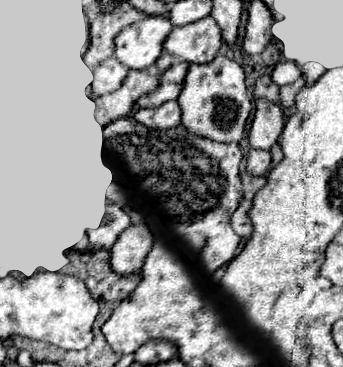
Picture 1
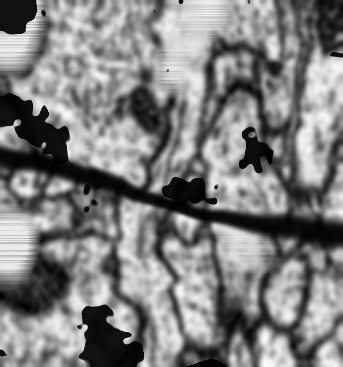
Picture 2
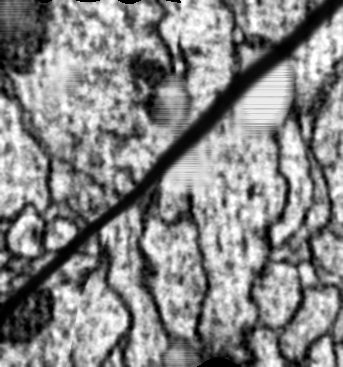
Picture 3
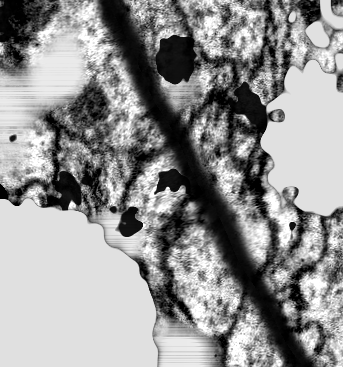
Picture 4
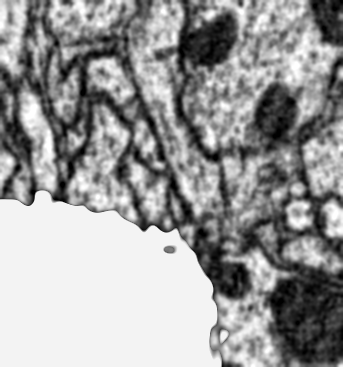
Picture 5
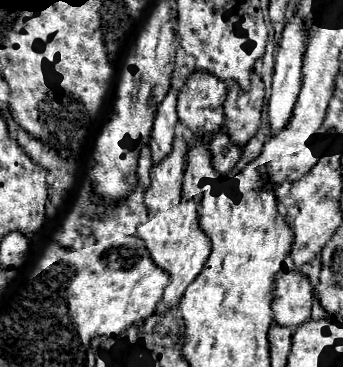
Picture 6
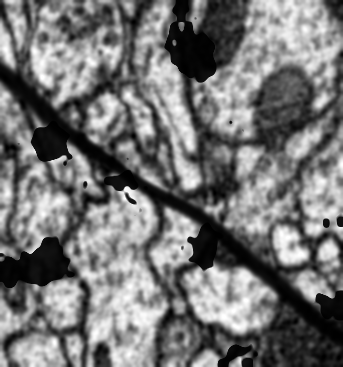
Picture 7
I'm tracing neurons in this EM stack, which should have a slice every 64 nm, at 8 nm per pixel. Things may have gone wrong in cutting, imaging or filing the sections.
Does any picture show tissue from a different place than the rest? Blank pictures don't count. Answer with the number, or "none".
1

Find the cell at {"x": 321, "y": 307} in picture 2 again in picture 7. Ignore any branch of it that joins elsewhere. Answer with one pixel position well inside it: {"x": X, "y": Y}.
{"x": 39, "y": 356}

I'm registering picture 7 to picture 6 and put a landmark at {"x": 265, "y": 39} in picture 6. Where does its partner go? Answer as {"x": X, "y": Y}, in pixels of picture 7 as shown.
{"x": 31, "y": 54}

